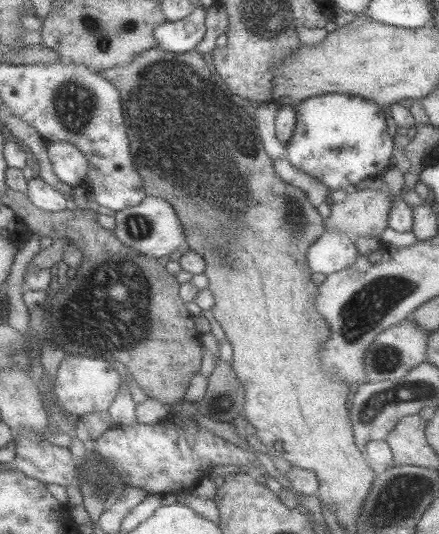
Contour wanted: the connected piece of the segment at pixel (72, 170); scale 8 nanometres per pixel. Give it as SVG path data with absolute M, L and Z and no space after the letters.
M50 141L49 151L55 169L65 183L79 187L89 178L90 157L76 144L68 141Z

